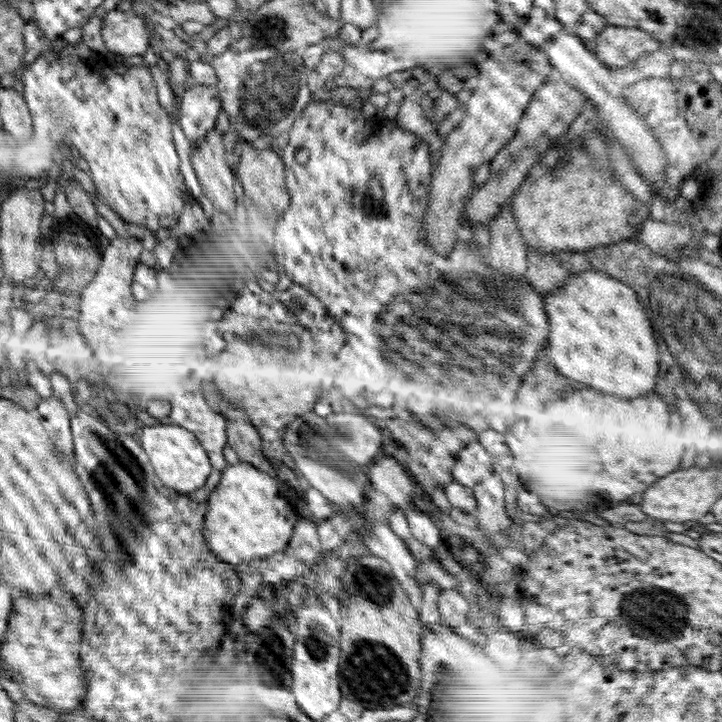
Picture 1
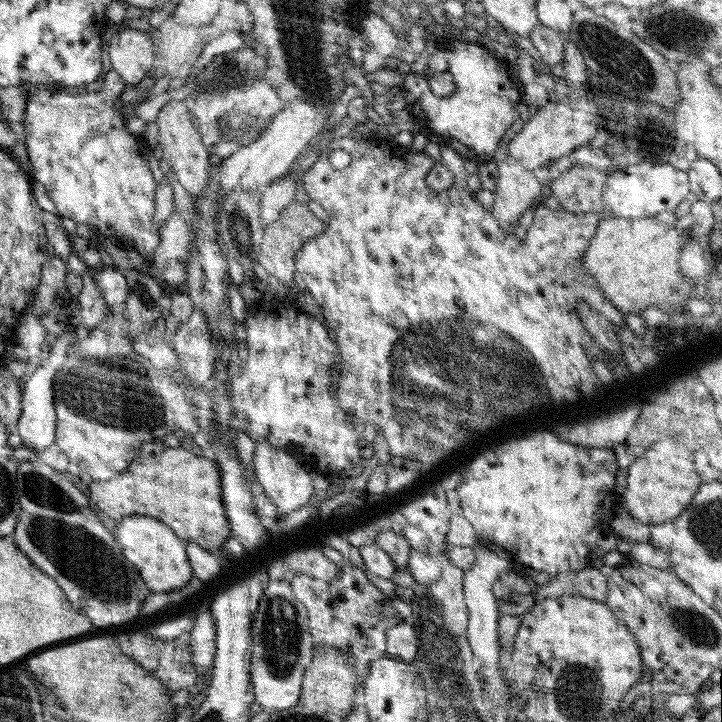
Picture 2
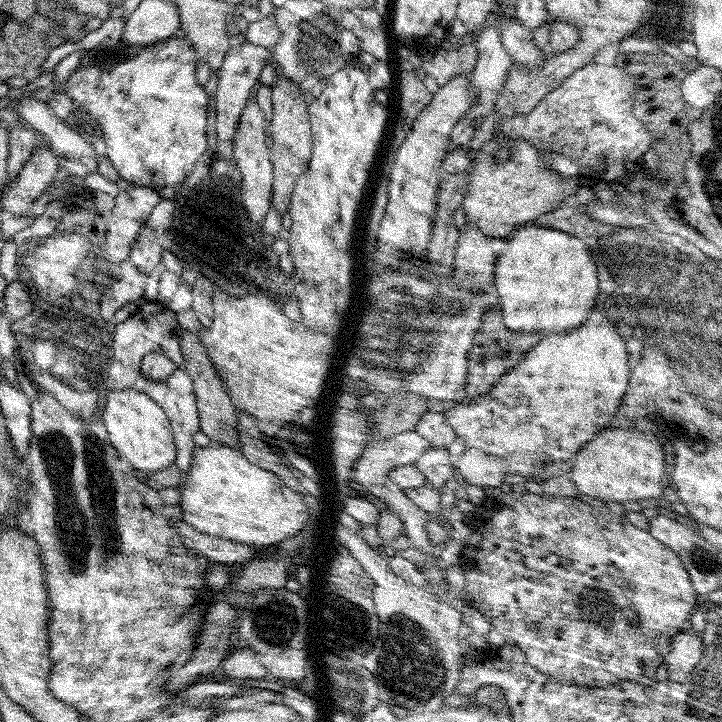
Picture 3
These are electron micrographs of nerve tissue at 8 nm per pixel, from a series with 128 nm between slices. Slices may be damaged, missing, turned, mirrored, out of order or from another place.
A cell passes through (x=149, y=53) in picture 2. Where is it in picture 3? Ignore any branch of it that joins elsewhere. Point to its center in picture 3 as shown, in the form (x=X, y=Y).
(x=151, y=23)

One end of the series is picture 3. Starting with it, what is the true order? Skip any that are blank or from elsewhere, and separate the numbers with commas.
3, 1, 2

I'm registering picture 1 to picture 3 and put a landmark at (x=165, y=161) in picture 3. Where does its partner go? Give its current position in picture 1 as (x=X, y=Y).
(x=148, y=198)

